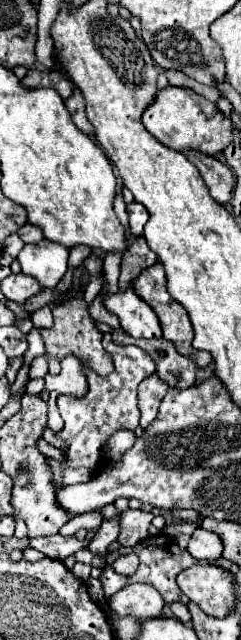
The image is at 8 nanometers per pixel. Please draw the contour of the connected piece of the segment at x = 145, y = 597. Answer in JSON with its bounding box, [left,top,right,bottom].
[108,583,164,621]

